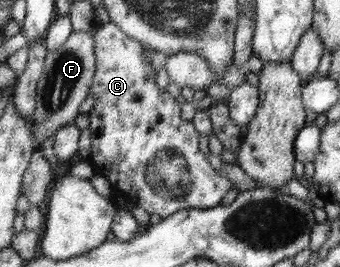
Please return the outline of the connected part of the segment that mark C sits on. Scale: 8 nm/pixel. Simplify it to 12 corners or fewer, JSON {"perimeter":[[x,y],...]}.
{"perimeter":[[94,39],[93,172],[150,215],[230,189],[142,43]]}

